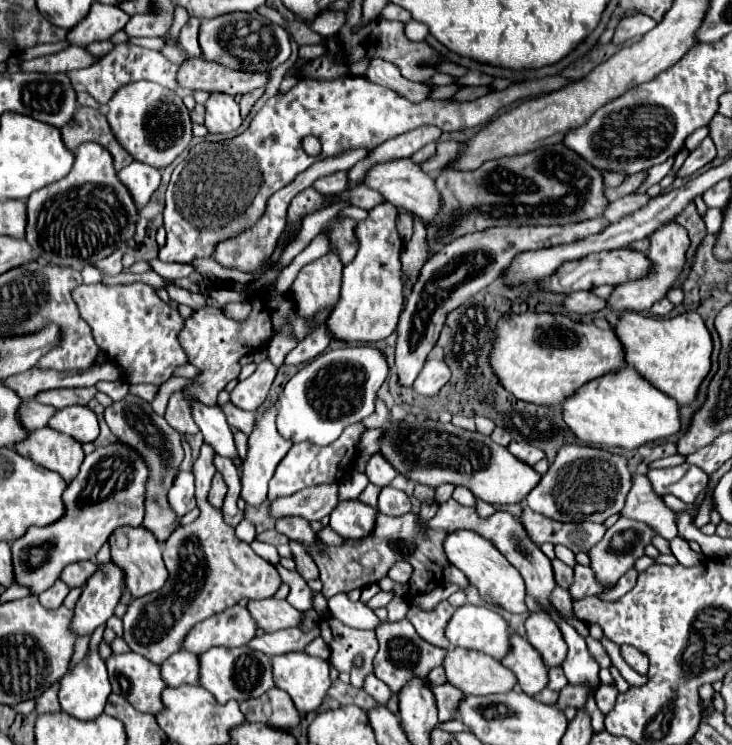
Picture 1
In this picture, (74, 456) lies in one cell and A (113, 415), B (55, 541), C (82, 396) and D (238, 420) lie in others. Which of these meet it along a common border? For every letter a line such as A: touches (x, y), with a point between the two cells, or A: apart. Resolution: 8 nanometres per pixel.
A: apart
B: touches (78, 470)
C: apart
D: apart

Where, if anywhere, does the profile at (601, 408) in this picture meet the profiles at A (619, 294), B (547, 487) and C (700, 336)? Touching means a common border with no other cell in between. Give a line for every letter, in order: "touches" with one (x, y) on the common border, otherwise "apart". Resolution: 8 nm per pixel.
A: apart
B: touches (596, 446)
C: touches (652, 384)

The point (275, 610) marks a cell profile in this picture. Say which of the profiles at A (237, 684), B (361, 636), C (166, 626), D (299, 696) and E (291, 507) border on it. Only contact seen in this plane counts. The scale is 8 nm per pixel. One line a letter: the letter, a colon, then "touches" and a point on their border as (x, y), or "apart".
A: apart
B: apart
C: touches (262, 598)
D: apart
E: apart

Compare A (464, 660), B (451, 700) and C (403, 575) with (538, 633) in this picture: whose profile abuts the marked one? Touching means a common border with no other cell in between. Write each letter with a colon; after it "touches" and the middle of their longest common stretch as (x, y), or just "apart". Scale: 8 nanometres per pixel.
A: apart
B: apart
C: apart

